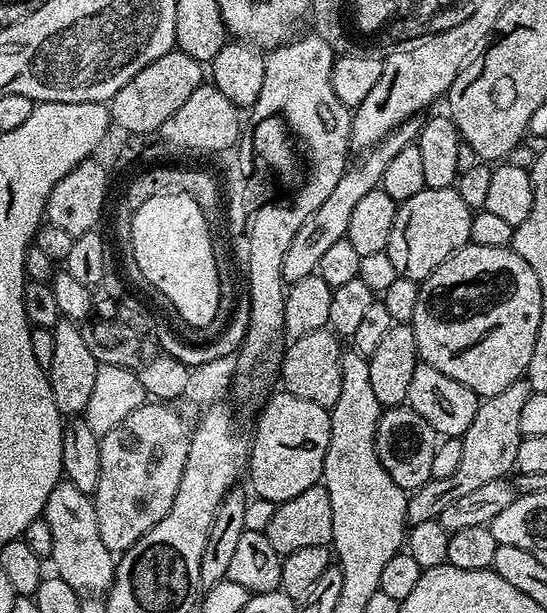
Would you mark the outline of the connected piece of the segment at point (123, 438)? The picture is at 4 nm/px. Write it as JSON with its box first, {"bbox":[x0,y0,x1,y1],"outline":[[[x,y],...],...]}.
{"bbox":[92,402,190,554],"outline":[[[146,402],[139,410],[131,410],[115,430],[101,437],[99,446],[99,486],[92,494],[95,506],[95,522],[99,522],[99,538],[103,538],[103,546],[114,554],[127,551],[132,544],[139,542],[167,510],[171,510],[171,502],[175,502],[175,490],[179,490],[179,482],[183,478],[183,470],[187,466],[187,450],[189,449],[190,429],[172,412],[165,402]]]}

